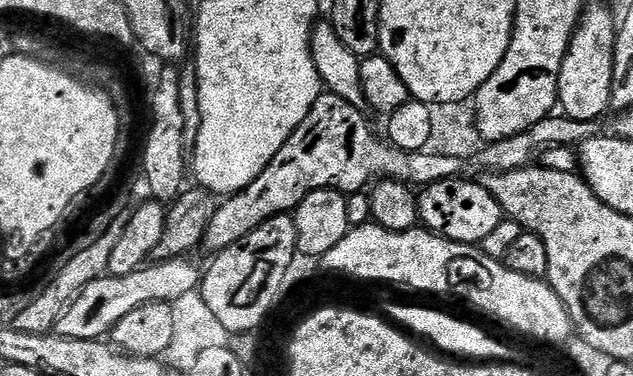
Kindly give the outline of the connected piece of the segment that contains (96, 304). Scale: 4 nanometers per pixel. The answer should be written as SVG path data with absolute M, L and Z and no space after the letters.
M191 259L161 260L149 263L143 268L134 270L134 274L121 276L99 276L90 286L86 286L80 295L72 299L68 309L58 318L54 332L55 335L71 340L100 340L111 333L112 327L130 310L138 310L138 306L147 304L172 304L183 296L197 291L202 279L201 269L191 264Z

